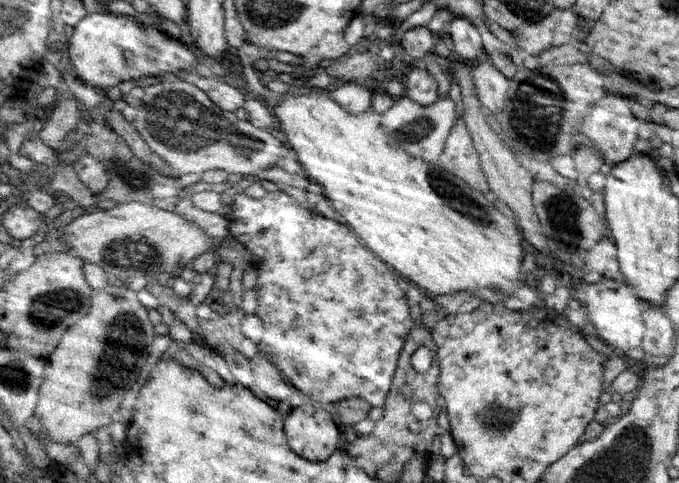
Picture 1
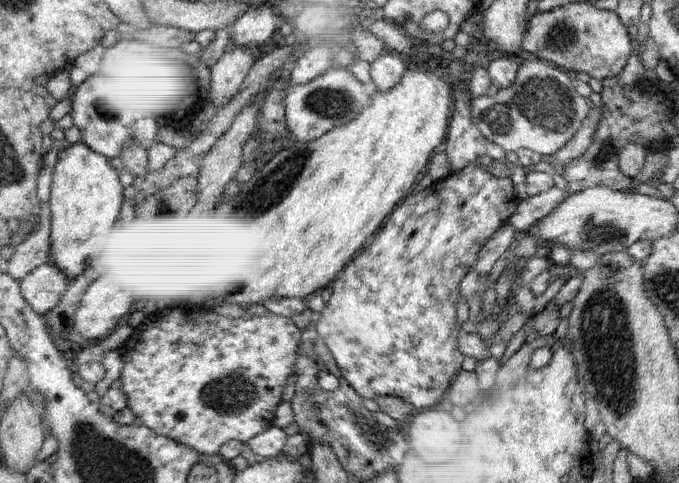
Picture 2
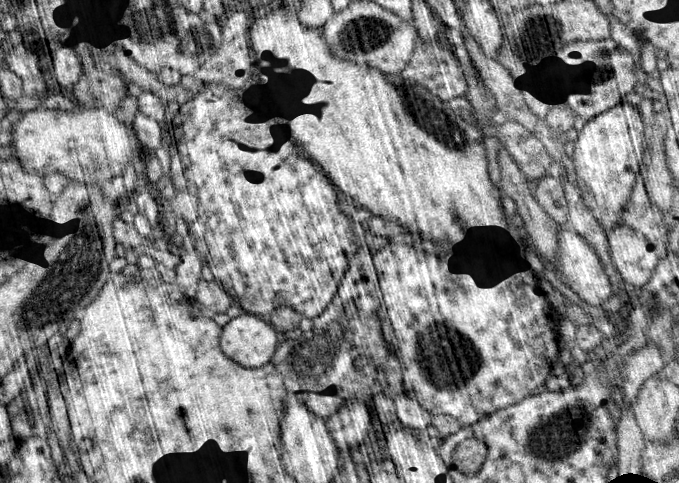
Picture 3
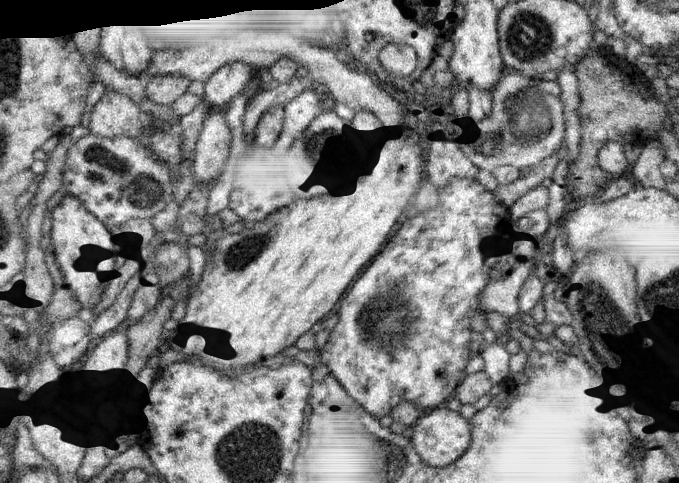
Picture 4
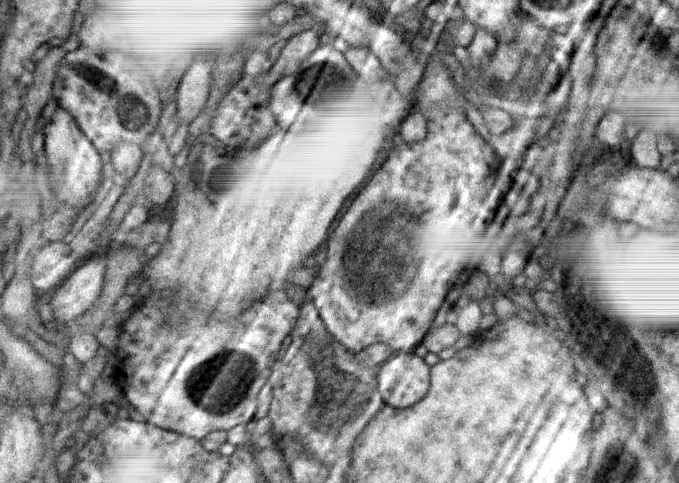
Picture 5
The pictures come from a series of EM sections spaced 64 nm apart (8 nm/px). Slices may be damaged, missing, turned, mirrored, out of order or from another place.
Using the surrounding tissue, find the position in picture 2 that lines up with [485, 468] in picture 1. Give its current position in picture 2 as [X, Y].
[239, 430]

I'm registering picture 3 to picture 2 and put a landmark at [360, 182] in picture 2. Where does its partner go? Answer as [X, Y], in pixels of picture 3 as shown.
[333, 108]

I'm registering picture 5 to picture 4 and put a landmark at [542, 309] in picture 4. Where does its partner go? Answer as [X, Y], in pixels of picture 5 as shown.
[523, 272]

